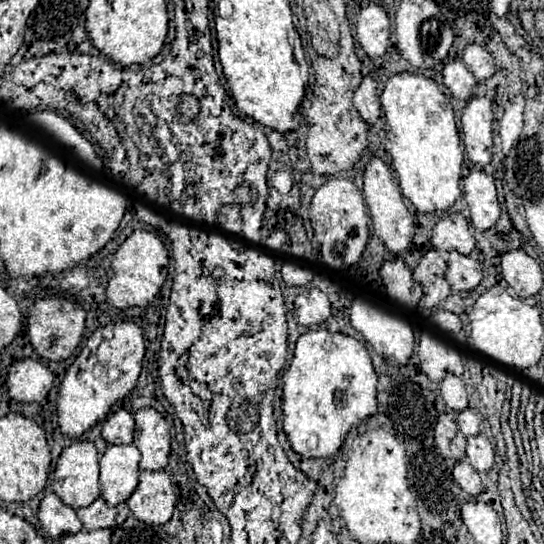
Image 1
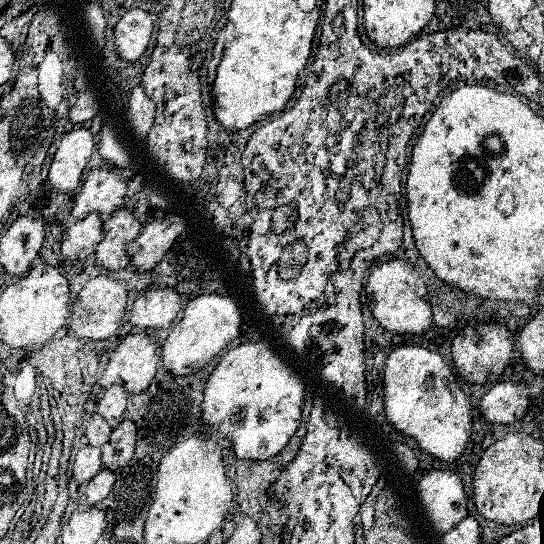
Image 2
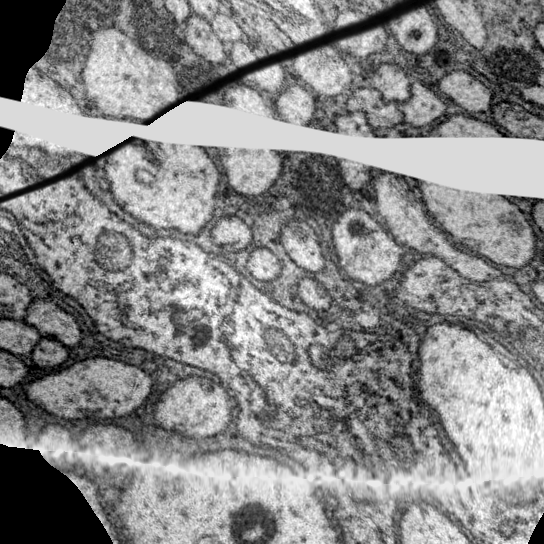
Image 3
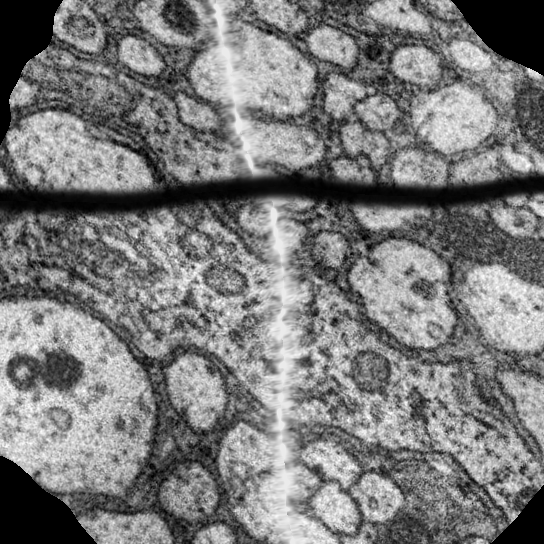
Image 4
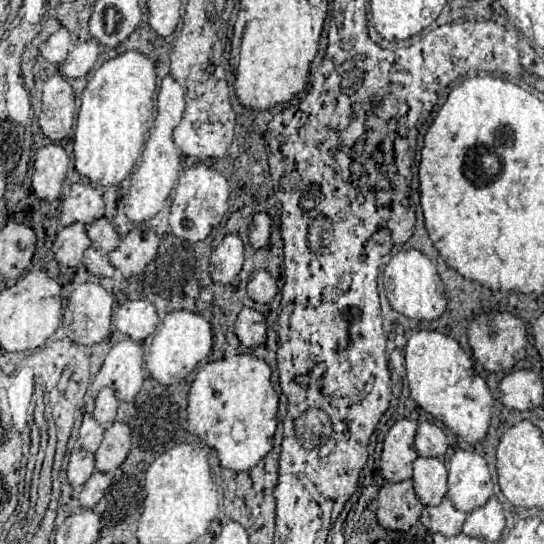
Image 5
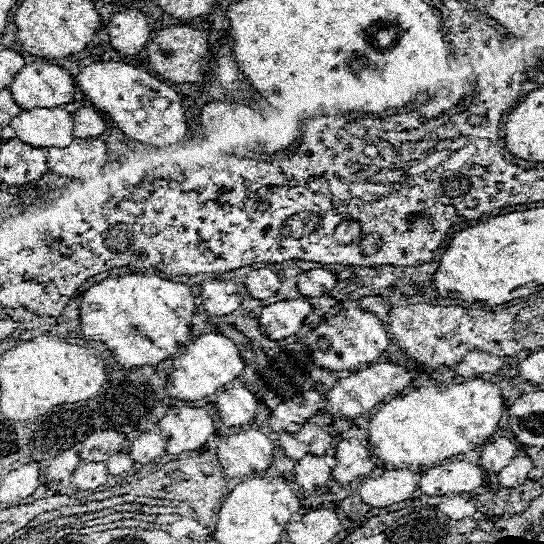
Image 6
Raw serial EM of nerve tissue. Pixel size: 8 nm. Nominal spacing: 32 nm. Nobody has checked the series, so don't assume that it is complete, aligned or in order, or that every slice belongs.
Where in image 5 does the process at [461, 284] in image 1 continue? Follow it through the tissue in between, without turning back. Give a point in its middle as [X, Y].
[71, 241]

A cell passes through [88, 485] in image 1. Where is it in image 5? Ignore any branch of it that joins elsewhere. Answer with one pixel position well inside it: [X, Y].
[469, 486]

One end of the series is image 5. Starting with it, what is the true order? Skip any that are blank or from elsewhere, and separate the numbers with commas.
5, 3, 2, 4, 1, 6

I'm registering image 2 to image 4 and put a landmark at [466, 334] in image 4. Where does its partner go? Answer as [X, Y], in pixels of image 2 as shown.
[241, 474]

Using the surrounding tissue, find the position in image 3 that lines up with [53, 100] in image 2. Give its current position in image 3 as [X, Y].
[526, 93]

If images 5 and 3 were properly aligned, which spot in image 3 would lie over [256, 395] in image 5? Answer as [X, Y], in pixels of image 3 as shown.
[169, 211]

